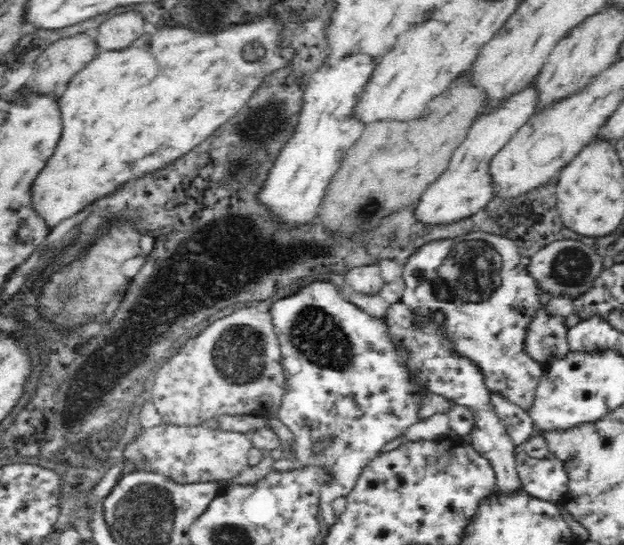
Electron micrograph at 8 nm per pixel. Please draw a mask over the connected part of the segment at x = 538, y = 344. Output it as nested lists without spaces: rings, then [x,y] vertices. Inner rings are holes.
[[[542,305],[529,324],[527,351],[543,366],[562,360],[572,352],[568,334],[570,328],[565,324],[565,317],[549,312]]]

